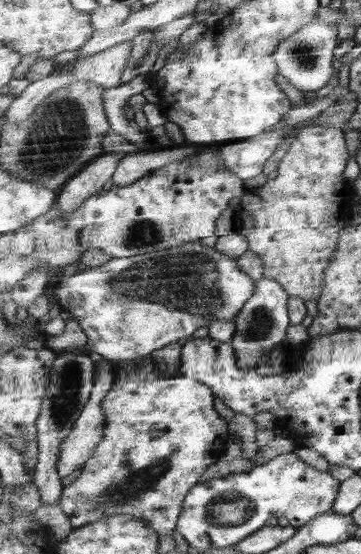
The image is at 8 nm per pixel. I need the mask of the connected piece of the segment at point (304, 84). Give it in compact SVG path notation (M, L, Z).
M316 18L292 37L283 41L273 57L279 65L279 73L287 77L290 83L302 91L315 92L326 87L334 75L334 49L339 43L336 28Z

